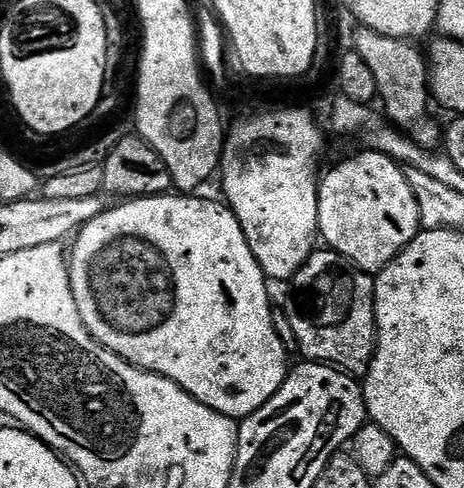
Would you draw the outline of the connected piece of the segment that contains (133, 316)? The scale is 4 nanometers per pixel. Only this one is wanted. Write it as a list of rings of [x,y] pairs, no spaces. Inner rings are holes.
[[[189,193],[133,197],[128,201],[118,202],[99,217],[87,221],[87,225],[83,225],[72,240],[73,251],[71,247],[67,255],[69,280],[75,305],[79,309],[79,317],[83,317],[83,325],[91,333],[91,337],[99,341],[99,345],[125,359],[132,367],[140,367],[143,371],[151,371],[155,375],[169,379],[211,410],[218,411],[228,419],[240,421],[248,415],[255,414],[263,405],[267,405],[267,401],[271,401],[271,397],[275,397],[278,389],[285,384],[285,377],[291,370],[290,356],[272,323],[275,307],[273,303],[269,304],[270,284],[267,282],[267,276],[261,272],[259,261],[255,261],[235,213],[229,210],[224,202],[193,198],[197,197]]]

